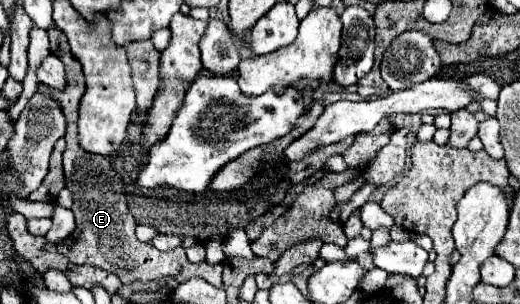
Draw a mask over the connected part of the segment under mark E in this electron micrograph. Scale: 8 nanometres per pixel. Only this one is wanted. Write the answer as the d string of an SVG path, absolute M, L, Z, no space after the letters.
M52 27L48 31L50 35L50 51L65 64L66 77L68 77L68 85L66 91L56 91L52 87L46 85L38 85L36 91L50 95L52 99L56 99L64 111L66 117L66 151L64 151L64 175L66 175L66 187L74 193L74 215L76 215L76 229L74 233L58 243L58 251L70 259L70 263L76 265L90 265L90 267L100 267L108 273L114 273L120 277L122 283L134 283L134 281L152 281L152 279L164 279L164 277L172 277L178 283L184 283L192 277L202 277L204 281L212 283L214 287L223 288L222 280L222 263L208 265L206 261L194 265L186 259L186 253L182 247L162 253L158 249L154 249L152 245L146 245L142 241L136 239L134 229L136 229L136 221L132 219L128 205L126 205L126 193L124 193L124 183L120 181L118 175L114 175L114 169L110 167L110 163L106 161L106 157L102 155L92 155L86 153L80 143L78 143L78 127L76 127L76 119L78 119L78 107L80 107L80 99L86 91L84 85L84 73L82 73L82 65L80 61L72 55L70 47L68 47L68 39L66 35Z

